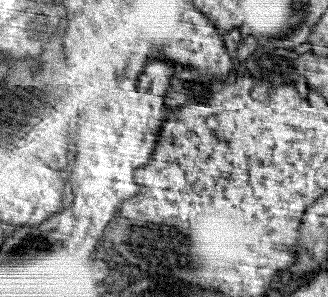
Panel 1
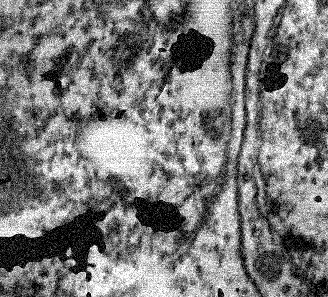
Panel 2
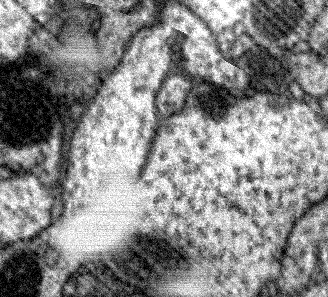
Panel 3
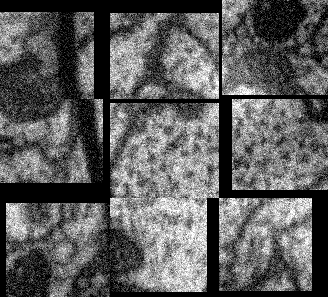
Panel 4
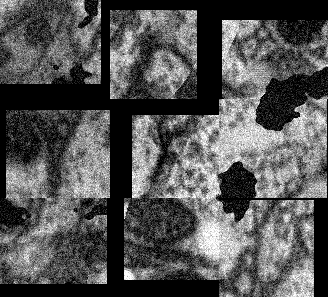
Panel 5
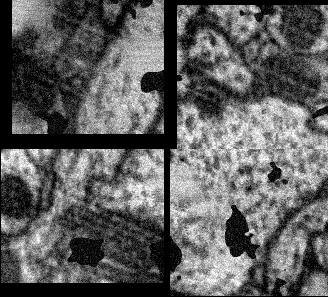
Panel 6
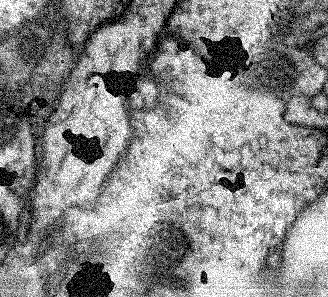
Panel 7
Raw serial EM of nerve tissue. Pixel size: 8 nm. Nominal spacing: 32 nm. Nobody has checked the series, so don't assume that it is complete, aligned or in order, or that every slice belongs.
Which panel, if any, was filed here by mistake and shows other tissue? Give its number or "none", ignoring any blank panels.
2

